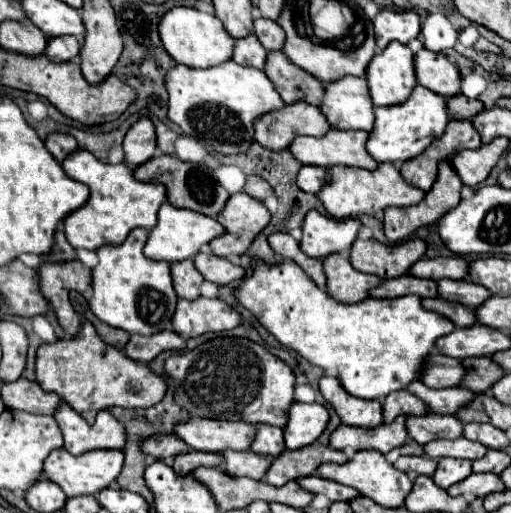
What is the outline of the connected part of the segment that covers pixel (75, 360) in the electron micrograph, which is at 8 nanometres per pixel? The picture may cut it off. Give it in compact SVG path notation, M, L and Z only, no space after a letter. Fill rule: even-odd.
M84 319L80 333L74 339L58 339L44 343L36 353L36 381L44 391L58 393L76 413L84 415L90 423L100 409L108 407L152 407L164 393L166 383L152 373L144 363L136 363L112 345L100 341L98 333Z

